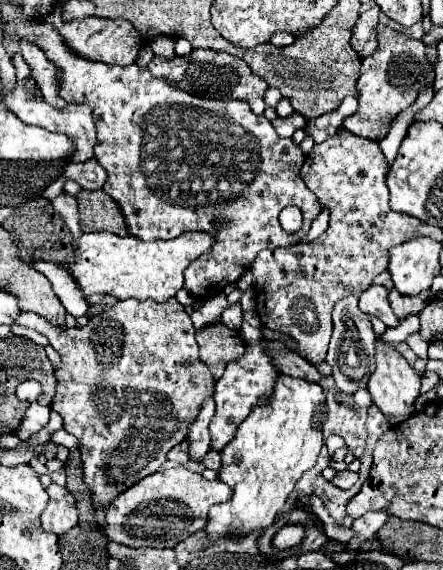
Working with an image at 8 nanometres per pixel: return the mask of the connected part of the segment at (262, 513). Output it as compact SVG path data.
M280 373L276 377L274 395L250 411L240 423L234 439L220 451L222 471L218 479L234 489L230 501L214 505L208 513L208 537L220 535L248 535L250 531L262 531L270 527L276 513L286 503L296 481L314 467L318 453L324 445L322 429L314 427L314 415L326 407L326 395L314 381L302 377L290 377Z

